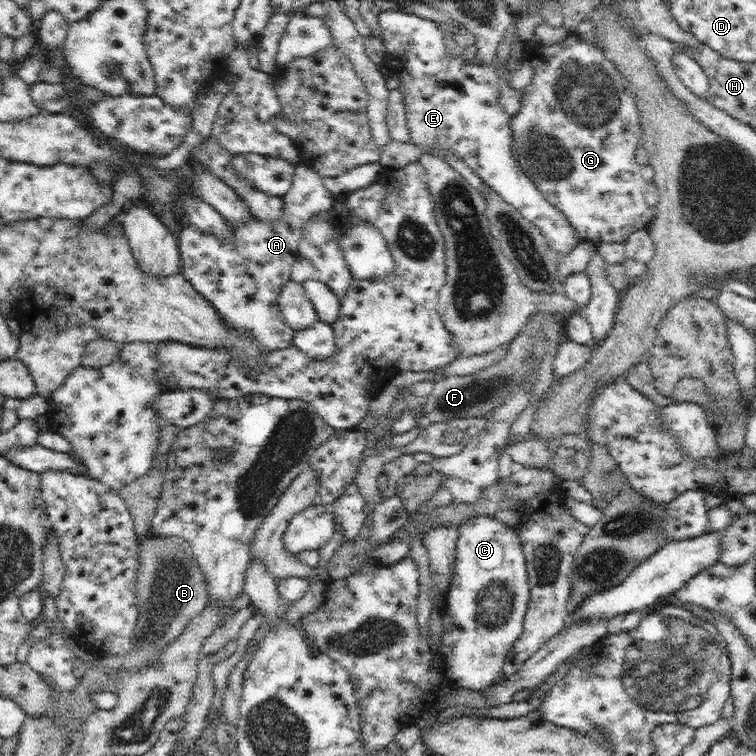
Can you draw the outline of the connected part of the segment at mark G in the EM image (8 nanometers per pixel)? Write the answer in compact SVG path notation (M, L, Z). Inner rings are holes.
M574 32L562 41L550 46L540 45L536 41L528 40L523 44L523 56L533 66L533 84L524 89L520 110L511 118L512 154L518 161L521 169L533 179L539 191L553 206L558 207L564 213L567 222L576 230L576 235L582 240L591 240L597 244L604 242L621 242L636 230L647 229L655 218L655 207L651 207L644 196L645 181L640 177L640 166L636 162L635 152L640 146L642 127L640 124L639 110L635 104L635 97L629 92L624 74L610 62L608 56L599 47L578 37Z

